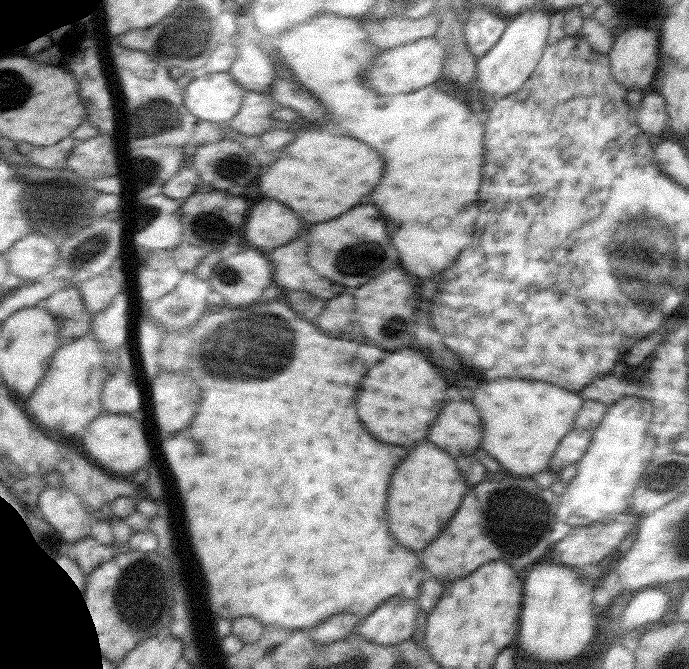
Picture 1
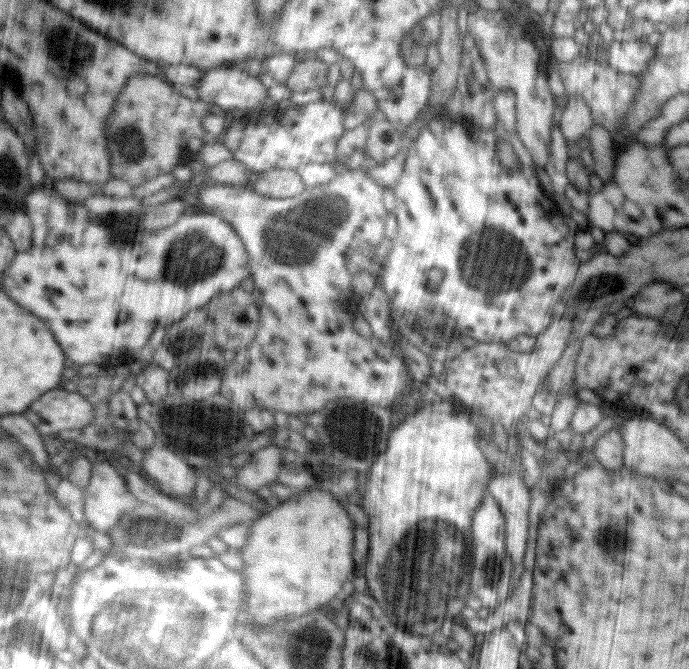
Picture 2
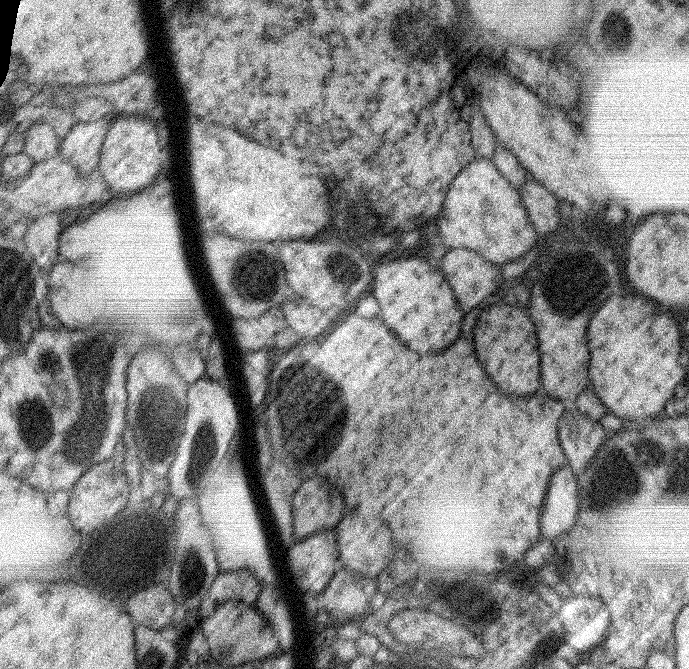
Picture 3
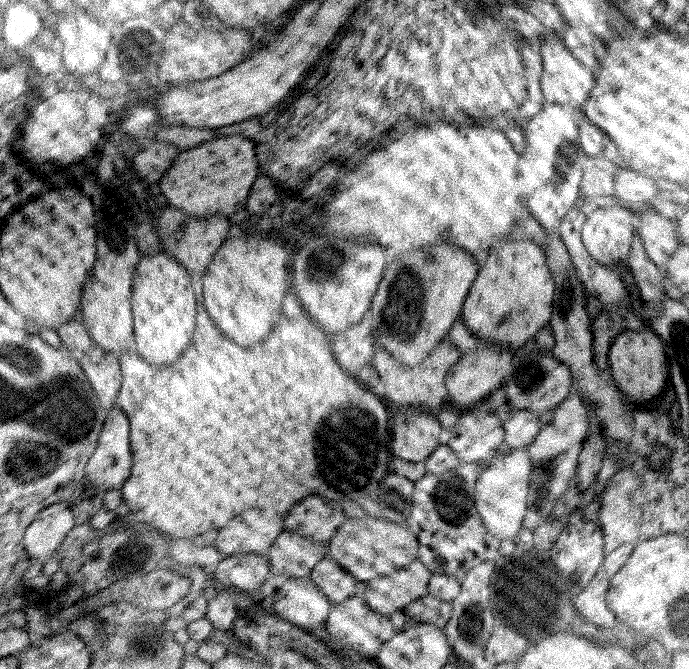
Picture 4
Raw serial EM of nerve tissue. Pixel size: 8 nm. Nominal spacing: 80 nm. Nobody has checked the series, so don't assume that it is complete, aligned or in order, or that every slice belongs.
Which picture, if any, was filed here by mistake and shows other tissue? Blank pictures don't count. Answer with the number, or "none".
2

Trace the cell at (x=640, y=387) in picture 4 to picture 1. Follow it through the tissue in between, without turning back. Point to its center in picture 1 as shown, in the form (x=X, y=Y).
(x=212, y=99)

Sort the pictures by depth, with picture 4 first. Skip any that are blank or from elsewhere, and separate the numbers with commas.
4, 3, 1

